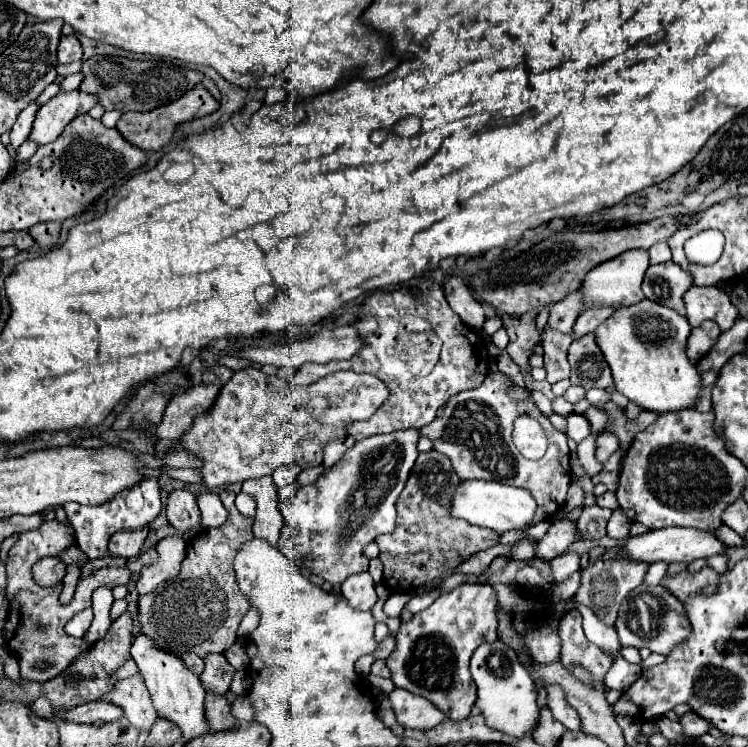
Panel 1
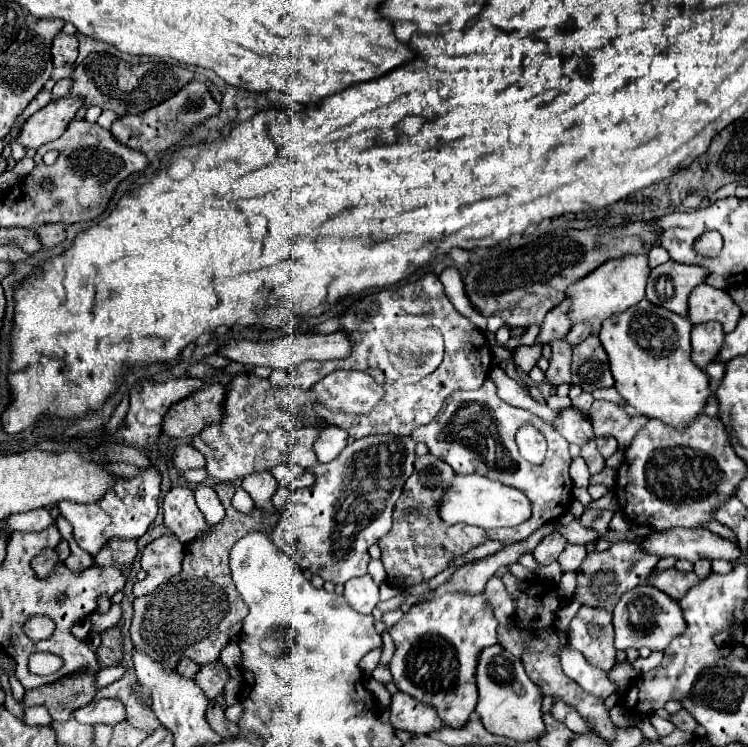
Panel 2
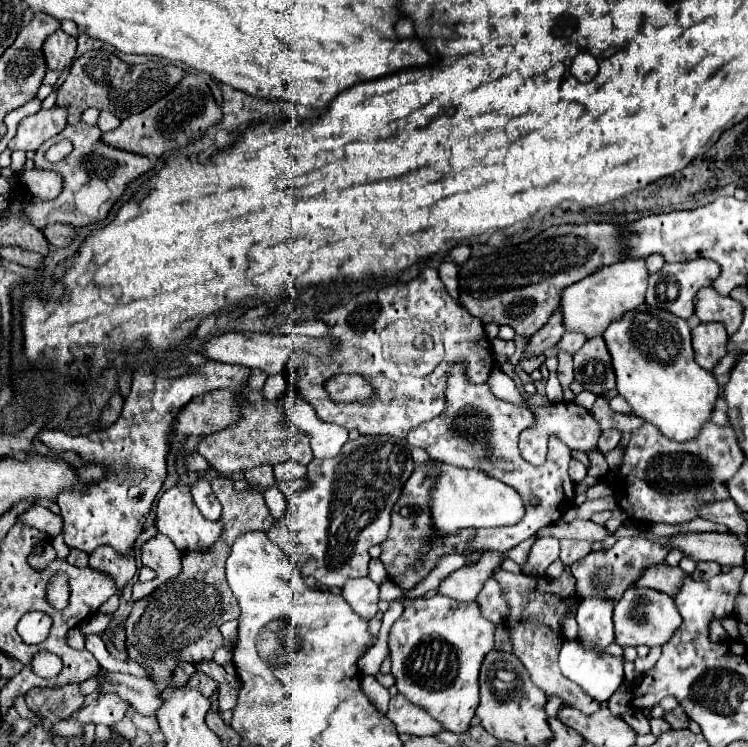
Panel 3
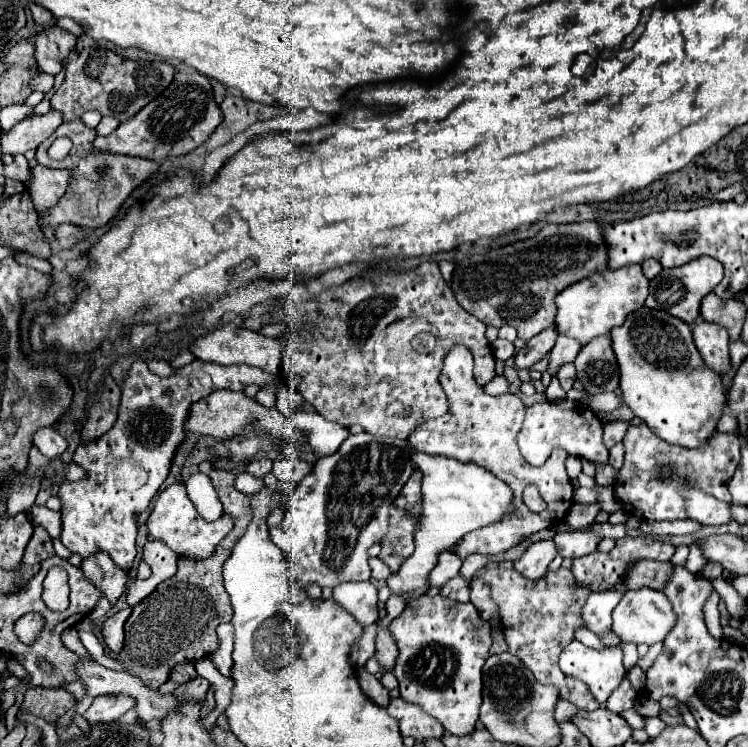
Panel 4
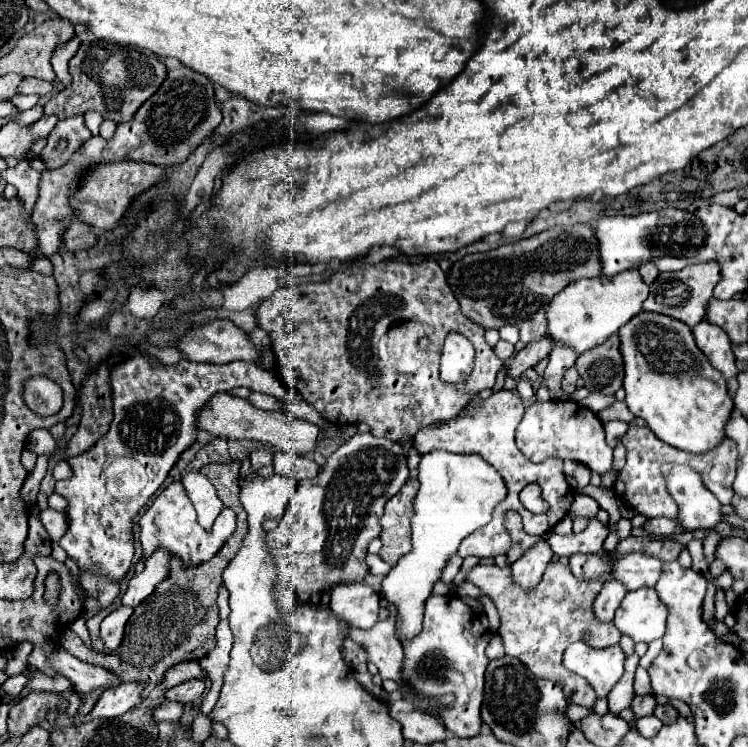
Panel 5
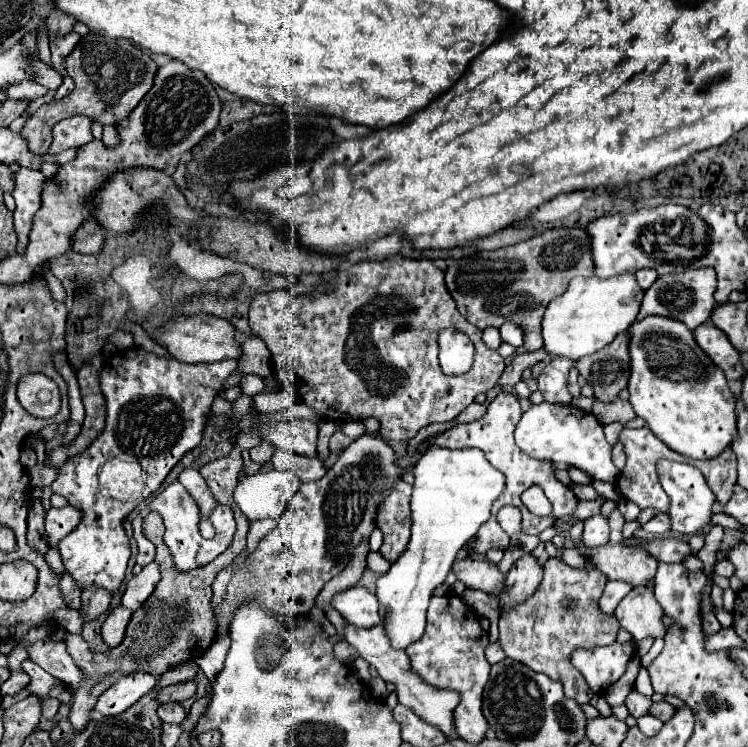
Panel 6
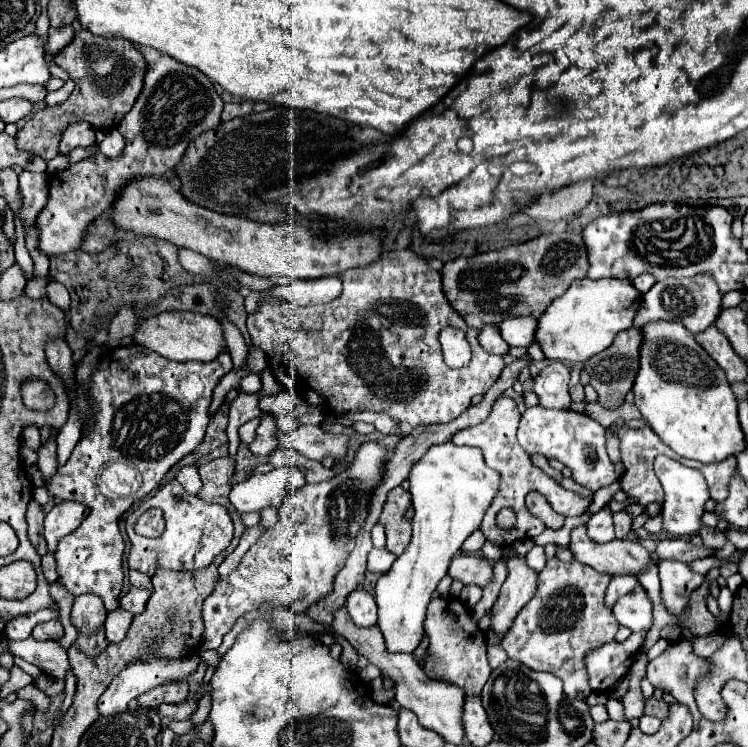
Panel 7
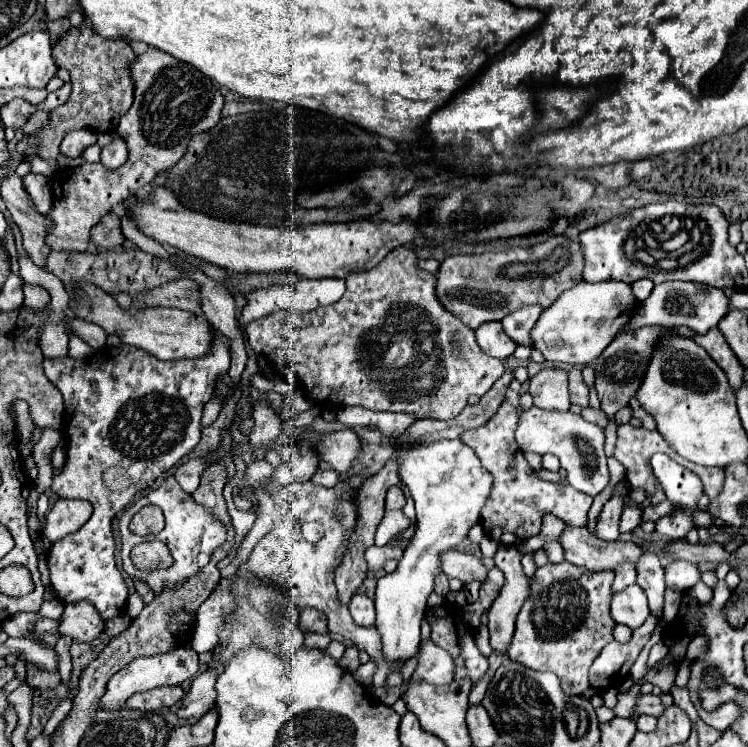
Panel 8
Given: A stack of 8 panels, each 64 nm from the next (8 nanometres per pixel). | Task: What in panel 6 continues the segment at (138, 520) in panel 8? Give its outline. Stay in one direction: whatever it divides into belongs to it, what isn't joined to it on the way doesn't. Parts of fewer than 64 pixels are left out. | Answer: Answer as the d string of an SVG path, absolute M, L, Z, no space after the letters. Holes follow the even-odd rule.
M236 446L226 458L214 460L214 462L200 468L200 474L206 478L214 498L220 504L228 504L234 510L234 518L236 518L234 540L216 560L212 560L210 564L200 566L196 570L180 572L174 566L172 554L164 546L163 534L165 528L162 518L156 512L150 512L144 520L144 532L158 548L156 560L160 560L162 580L156 584L156 590L142 604L142 608L132 614L122 644L116 646L114 650L108 650L106 654L100 654L100 652L90 652L90 648L88 648L88 644L82 636L76 636L76 634L70 634L70 632L64 634L64 644L70 652L70 656L76 660L76 664L80 664L80 668L84 668L84 672L88 672L88 680L84 680L84 684L76 690L74 704L70 708L70 718L68 720L76 730L84 728L84 724L90 720L90 712L92 712L98 696L104 692L104 688L110 688L122 676L128 676L128 674L134 674L134 672L150 672L154 676L162 676L164 672L168 672L168 668L172 668L176 664L196 660L198 656L202 656L214 644L216 616L214 616L214 610L212 610L212 582L216 580L216 574L220 570L224 570L226 566L230 566L234 562L234 558L244 550L246 534L248 534L248 528L250 528L248 518L244 516L244 512L240 512L238 504L232 498L234 488L238 486L240 470L242 470L240 446Z

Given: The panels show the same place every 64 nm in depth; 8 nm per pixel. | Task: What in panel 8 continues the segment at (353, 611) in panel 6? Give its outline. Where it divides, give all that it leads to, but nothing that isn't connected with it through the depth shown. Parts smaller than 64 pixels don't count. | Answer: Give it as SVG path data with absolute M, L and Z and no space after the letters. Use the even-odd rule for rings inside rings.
M354 594L348 608L350 608L350 614L358 626L374 626L376 608L374 608L372 598L368 598L366 594Z

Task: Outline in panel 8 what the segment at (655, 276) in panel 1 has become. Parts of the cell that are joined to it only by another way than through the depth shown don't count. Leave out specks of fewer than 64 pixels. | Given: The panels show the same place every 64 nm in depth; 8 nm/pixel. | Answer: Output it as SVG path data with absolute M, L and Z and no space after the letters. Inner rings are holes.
M662 282L656 284L652 294L638 306L636 314L628 322L628 330L640 326L686 326L696 334L704 334L714 328L720 318L728 312L728 298L720 288L698 282Z

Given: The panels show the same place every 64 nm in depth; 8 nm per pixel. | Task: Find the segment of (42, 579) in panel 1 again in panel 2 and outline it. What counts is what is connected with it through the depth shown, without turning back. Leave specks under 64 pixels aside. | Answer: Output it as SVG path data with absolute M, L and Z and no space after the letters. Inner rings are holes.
M54 550L42 552L40 556L36 556L32 560L32 570L34 570L36 578L48 578L56 566L60 566L60 560L58 560L58 554Z

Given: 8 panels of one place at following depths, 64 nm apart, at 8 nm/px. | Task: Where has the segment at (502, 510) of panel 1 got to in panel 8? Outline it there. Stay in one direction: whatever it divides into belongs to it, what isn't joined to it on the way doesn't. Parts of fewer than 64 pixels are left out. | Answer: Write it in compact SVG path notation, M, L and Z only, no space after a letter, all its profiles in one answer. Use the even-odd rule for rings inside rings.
M386 436L384 439L392 444L393 454L400 458L400 476L402 482L408 486L410 496L416 502L416 532L404 550L404 556L398 560L394 572L382 576L376 586L376 628L382 634L382 652L384 660L376 662L378 672L374 676L374 686L384 686L386 676L390 674L390 662L394 660L408 660L418 652L420 646L420 624L428 606L428 596L434 592L434 580L442 572L442 554L456 548L470 532L472 526L480 522L480 510L486 504L494 478L482 466L480 458L472 448L462 444L460 440L438 440L432 444L410 444L408 440L402 442L401 437Z

